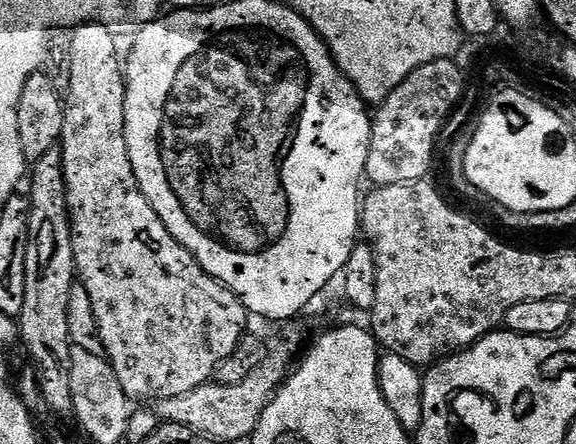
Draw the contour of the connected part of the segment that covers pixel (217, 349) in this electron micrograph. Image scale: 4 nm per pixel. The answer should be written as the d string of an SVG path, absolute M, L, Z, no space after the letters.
M91 21L76 25L69 36L71 93L68 91L65 96L61 147L73 230L75 270L81 277L81 283L89 290L103 351L125 394L135 402L158 402L177 394L189 394L189 390L197 390L197 386L208 383L214 377L217 366L221 366L221 362L237 350L237 342L241 342L248 331L249 313L232 288L227 288L207 273L195 260L195 255L173 238L137 182L133 162L129 158L129 146L125 142L125 64L110 28L106 23Z

